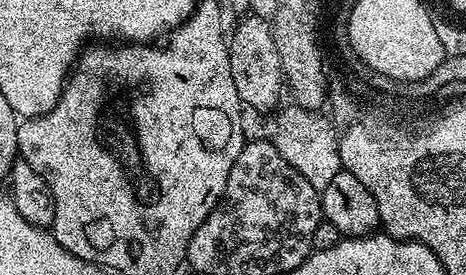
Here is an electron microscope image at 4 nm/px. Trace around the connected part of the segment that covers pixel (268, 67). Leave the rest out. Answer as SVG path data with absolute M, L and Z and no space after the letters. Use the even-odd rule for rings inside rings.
M244 16L229 37L230 74L237 87L239 100L250 110L269 111L278 108L278 101L285 91L284 75L279 52L273 35L273 27L268 18Z

